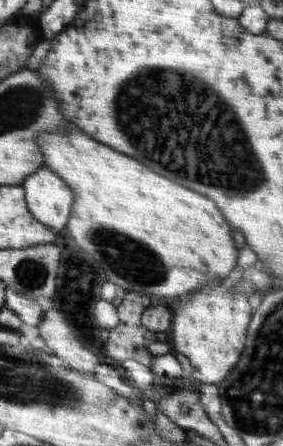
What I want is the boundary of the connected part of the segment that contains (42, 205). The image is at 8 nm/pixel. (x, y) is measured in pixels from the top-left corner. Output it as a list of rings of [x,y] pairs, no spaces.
[[[46,166],[30,174],[21,186],[30,213],[40,223],[63,235],[75,196],[70,186]]]

